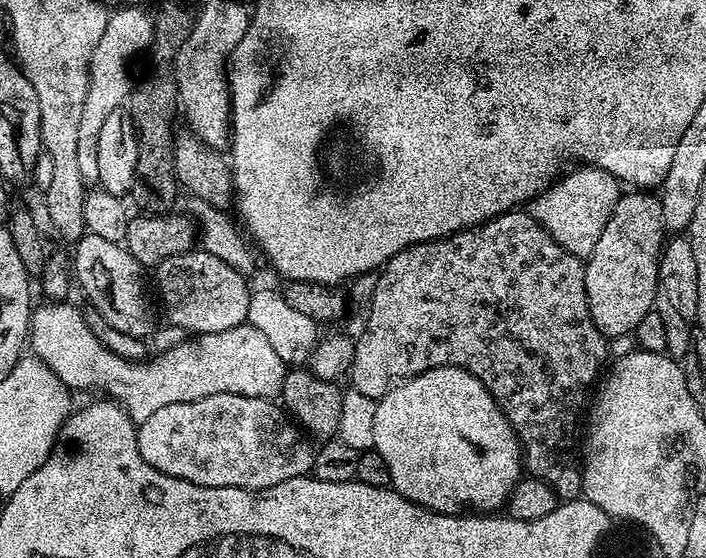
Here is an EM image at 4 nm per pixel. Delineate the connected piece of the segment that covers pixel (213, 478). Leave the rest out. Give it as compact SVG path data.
M219 392L218 394L210 394L206 398L198 398L194 402L174 402L174 406L162 406L162 410L150 414L150 418L146 418L146 422L142 422L137 427L136 437L142 458L146 462L150 462L150 466L154 466L154 470L162 470L162 474L170 474L174 478L182 478L186 482L194 482L198 486L206 486L207 488L244 488L247 492L259 494L265 488L273 488L290 478L309 475L312 471L313 445L310 443L309 437L289 419L285 409L272 400L246 398L242 394L222 394Z

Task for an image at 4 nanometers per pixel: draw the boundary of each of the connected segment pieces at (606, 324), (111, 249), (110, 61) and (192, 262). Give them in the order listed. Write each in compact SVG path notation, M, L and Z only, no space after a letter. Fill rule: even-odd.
M648 190L625 191L614 206L610 222L606 222L584 266L590 318L605 338L631 337L638 322L642 322L642 318L653 311L660 254L665 243L659 195Z
M88 232L75 241L76 256L71 257L70 268L75 283L92 299L100 316L109 324L112 332L121 332L127 336L148 338L152 332L152 308L148 305L148 292L144 289L144 280L140 277L142 267L128 252L123 243L100 238Z
M120 8L109 15L106 30L102 30L102 38L98 38L92 63L88 66L86 102L82 102L82 118L78 122L78 170L85 185L92 186L98 181L98 133L102 130L102 122L118 111L134 87L128 67L135 56L143 52L145 55L151 49L155 34L153 21L153 17L148 17L140 8Z
M189 250L161 260L154 268L156 274L156 288L160 291L160 300L164 303L164 312L168 320L176 328L185 328L188 334L203 334L205 332L217 332L218 330L230 330L234 326L247 321L247 311L250 307L250 300L253 293L248 288L246 276L239 273L225 261L214 257L213 254L203 250Z

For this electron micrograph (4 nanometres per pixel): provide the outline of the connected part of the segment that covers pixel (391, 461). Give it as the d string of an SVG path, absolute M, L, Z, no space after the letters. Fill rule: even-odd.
M454 366L431 368L414 378L404 380L401 384L395 384L385 396L376 401L376 406L372 448L380 455L382 462L386 462L392 479L391 487L399 496L404 496L412 504L421 504L424 508L431 508L434 512L445 514L460 514L468 509L476 514L492 514L507 505L508 495L514 490L516 483L522 479L520 439L516 436L516 431L510 426L510 422L505 418L504 411L501 410L499 404L486 390L486 386L482 381L474 378L474 374L470 374L464 368L455 368Z

